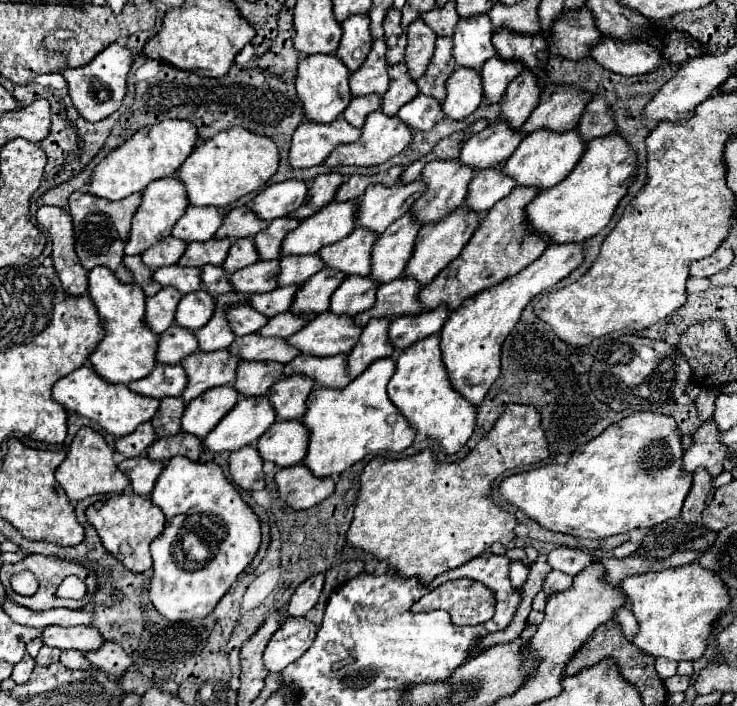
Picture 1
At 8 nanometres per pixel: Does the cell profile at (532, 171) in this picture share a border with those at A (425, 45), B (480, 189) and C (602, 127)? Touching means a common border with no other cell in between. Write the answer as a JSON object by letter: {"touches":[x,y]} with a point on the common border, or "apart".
{"A":"apart","B":{"touches":[509,175]},"C":{"touches":[581,135]}}

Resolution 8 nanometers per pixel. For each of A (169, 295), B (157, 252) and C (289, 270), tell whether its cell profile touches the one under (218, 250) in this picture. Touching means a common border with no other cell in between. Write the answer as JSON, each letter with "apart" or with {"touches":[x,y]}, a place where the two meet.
{"A":"apart","B":{"touches":[182,254]},"C":"apart"}

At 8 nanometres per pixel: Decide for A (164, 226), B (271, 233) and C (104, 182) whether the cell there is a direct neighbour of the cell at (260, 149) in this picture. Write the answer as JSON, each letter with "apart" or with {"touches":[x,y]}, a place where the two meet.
{"A":{"touches":[185,188]},"B":"apart","C":{"touches":[185,160]}}

